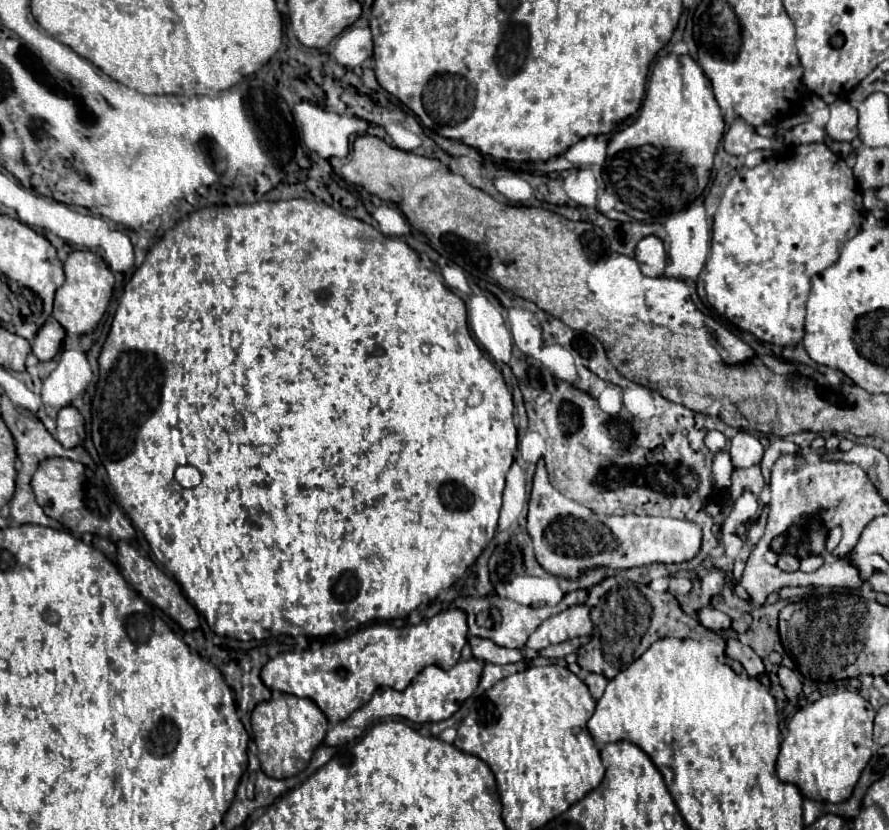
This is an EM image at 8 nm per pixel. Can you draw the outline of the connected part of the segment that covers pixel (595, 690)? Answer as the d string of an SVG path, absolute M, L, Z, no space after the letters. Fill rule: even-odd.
M589 673L587 679L585 679L587 687L589 687L589 693L593 699L599 699L605 691L605 685L607 685L607 677L605 675L597 675L597 673Z

